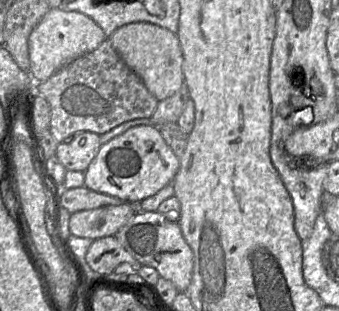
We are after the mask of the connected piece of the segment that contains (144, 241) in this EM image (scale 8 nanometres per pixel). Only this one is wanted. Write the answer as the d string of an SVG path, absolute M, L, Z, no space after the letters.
M137 211L114 236L143 266L155 268L162 278L175 285L178 292L187 291L192 279L194 255L178 222L168 220L158 211Z

